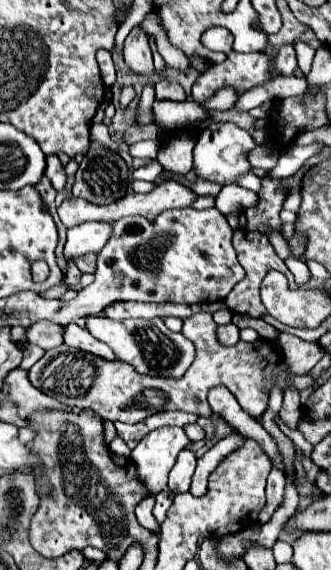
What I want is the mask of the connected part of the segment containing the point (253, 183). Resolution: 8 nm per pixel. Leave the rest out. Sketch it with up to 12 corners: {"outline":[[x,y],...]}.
{"outline":[[252,172],[236,178],[236,184],[258,192],[260,190],[260,178]]}

